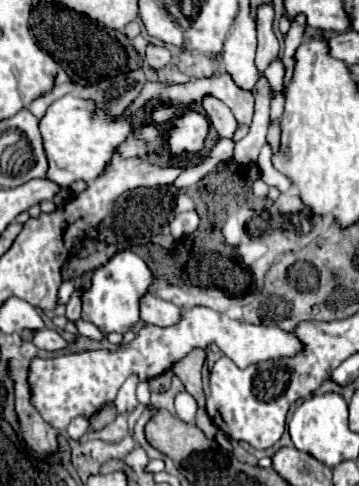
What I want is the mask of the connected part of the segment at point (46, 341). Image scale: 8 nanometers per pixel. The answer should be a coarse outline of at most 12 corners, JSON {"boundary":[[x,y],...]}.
{"boundary":[[49,328],[33,332],[33,344],[43,350],[59,350],[67,342]]}

